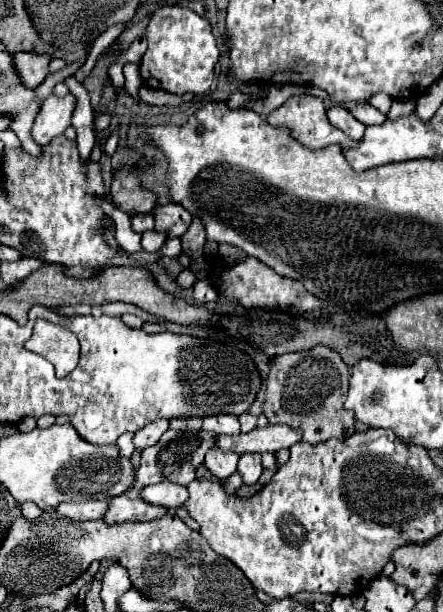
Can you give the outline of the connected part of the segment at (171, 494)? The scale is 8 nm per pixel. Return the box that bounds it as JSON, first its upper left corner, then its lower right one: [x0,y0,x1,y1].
[140,481,188,511]

